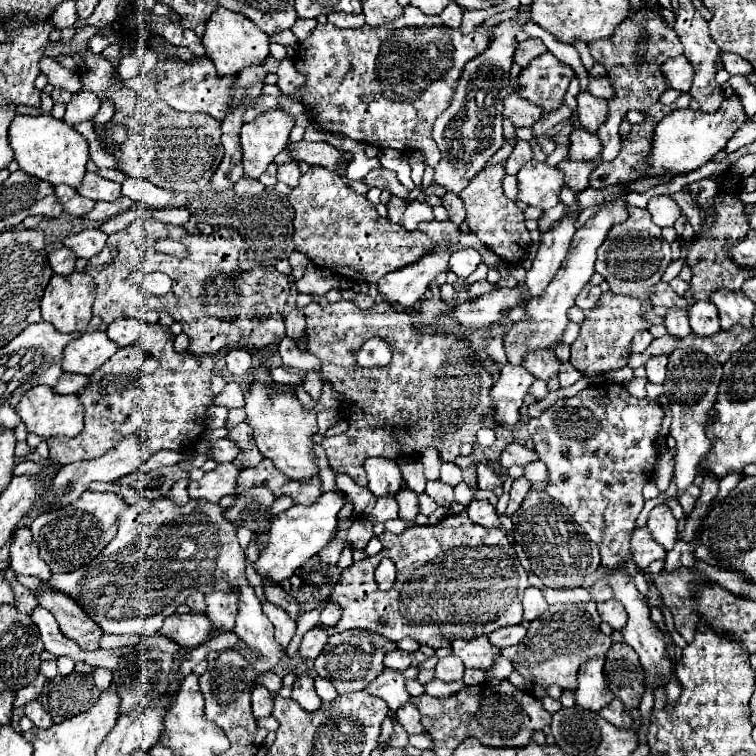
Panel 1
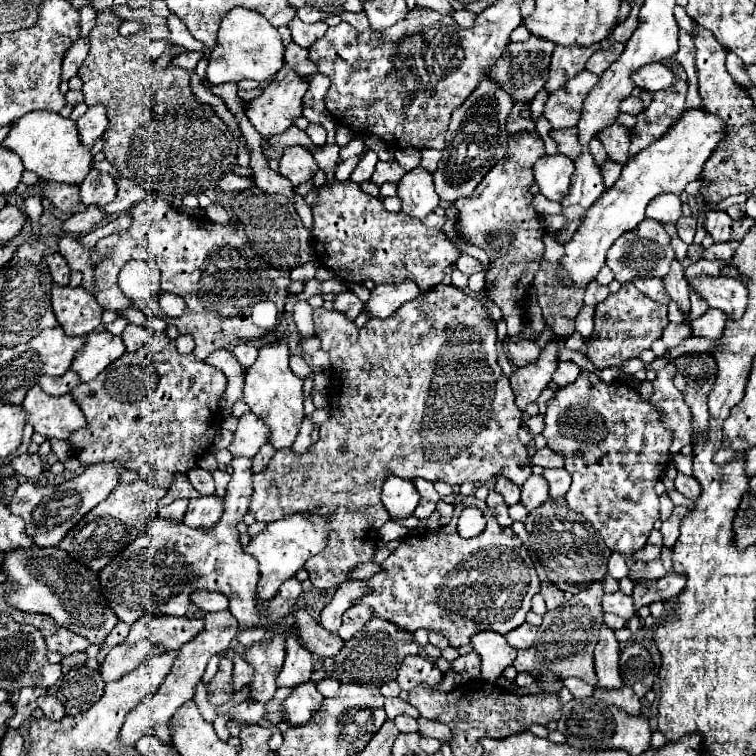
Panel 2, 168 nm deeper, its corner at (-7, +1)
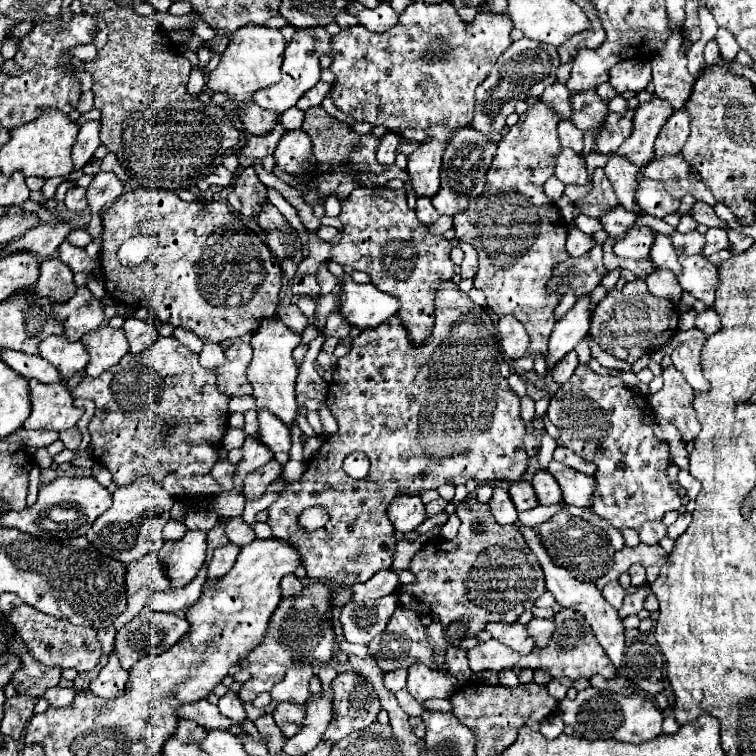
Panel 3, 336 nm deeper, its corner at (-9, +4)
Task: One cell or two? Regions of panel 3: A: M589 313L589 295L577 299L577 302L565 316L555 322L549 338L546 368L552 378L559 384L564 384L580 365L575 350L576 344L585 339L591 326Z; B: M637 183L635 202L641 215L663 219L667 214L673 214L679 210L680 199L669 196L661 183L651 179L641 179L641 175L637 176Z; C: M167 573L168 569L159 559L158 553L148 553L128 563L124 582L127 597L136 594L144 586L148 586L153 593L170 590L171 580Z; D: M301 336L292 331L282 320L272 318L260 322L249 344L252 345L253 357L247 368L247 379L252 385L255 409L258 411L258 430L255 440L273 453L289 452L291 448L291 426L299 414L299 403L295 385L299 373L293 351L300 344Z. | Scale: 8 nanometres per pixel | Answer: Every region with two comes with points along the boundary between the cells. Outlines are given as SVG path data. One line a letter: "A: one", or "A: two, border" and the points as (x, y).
A: two, border (572, 350), (560, 361), (550, 372)
B: one
C: one
D: two, border (258, 411), (261, 408), (267, 408), (288, 427)

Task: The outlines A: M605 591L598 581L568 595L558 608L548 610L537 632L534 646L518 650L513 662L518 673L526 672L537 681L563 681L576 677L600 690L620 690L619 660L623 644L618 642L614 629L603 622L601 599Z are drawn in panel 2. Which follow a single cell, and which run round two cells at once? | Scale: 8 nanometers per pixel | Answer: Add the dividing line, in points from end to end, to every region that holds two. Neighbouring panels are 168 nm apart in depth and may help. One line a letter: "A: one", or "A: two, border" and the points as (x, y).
A: two, border (602, 621), (593, 650), (597, 687)

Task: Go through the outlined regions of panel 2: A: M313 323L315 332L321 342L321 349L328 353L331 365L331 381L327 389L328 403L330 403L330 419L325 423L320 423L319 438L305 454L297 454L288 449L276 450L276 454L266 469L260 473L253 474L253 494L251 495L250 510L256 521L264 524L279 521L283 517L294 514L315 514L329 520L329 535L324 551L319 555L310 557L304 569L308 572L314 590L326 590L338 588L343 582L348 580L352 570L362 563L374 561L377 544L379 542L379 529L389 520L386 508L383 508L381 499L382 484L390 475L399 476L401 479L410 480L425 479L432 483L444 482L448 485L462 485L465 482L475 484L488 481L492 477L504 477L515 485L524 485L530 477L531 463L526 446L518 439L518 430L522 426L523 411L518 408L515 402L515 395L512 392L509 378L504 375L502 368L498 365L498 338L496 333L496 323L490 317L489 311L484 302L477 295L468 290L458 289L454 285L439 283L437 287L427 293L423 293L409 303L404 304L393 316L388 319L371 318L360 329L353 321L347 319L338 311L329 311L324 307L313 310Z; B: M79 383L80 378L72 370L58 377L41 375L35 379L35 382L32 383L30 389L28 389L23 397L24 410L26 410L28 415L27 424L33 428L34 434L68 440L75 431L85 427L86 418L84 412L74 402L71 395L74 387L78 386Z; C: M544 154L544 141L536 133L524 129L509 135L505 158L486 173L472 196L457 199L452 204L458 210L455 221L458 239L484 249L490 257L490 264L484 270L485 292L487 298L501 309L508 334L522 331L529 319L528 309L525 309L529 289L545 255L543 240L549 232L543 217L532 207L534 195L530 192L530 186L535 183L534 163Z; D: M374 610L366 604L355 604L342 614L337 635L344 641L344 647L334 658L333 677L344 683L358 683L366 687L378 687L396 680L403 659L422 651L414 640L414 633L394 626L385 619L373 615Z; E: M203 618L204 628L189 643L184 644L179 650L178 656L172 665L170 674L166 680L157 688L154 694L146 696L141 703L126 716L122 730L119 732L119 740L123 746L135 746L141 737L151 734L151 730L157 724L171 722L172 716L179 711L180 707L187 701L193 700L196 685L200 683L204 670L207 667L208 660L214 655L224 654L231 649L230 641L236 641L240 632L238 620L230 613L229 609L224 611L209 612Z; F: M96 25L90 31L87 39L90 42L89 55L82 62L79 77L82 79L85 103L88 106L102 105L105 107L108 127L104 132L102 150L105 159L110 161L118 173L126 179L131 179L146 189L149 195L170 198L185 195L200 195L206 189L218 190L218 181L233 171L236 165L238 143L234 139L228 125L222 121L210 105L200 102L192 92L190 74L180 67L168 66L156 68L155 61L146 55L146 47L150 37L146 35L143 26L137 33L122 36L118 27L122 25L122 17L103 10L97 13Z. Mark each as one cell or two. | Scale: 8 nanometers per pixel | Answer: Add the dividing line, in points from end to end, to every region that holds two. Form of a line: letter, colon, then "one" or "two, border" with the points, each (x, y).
A: one
B: two, border (34, 382), (50, 394), (70, 394)
C: one
D: two, border (375, 616), (356, 634), (344, 642)
E: one
F: one

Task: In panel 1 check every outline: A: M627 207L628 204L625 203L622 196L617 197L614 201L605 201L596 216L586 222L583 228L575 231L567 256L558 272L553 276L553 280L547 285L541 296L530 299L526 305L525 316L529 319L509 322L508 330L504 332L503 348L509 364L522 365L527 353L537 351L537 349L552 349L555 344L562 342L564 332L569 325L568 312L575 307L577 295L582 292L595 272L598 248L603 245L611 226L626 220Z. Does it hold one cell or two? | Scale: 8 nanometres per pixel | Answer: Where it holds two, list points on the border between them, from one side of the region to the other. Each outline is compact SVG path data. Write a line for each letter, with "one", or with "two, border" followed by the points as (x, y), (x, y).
A: one

